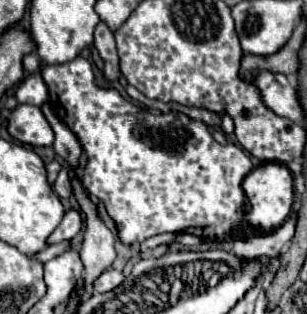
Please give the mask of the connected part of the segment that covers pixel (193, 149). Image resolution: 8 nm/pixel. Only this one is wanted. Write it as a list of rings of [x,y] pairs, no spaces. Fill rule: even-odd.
[[[81,56],[67,64],[43,66],[43,80],[49,86],[49,106],[53,108],[55,116],[77,136],[83,152],[87,154],[87,164],[83,172],[85,188],[89,190],[89,194],[97,196],[105,204],[107,214],[115,220],[119,238],[125,244],[143,242],[151,236],[165,232],[200,232],[208,239],[231,240],[250,229],[270,232],[282,225],[279,224],[279,216],[273,216],[273,224],[267,228],[251,226],[245,222],[247,210],[243,209],[243,204],[246,201],[249,203],[249,200],[243,192],[243,184],[245,176],[253,172],[253,164],[239,146],[223,146],[215,142],[203,122],[189,116],[185,120],[185,116],[173,112],[155,116],[147,108],[139,108],[133,102],[127,102],[115,88],[97,86],[89,60]]]

